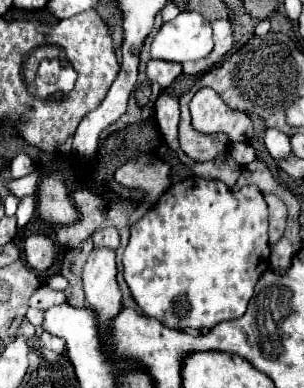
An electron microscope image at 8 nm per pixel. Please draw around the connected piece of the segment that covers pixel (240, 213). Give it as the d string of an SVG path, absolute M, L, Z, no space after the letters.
M193 177L169 187L155 207L131 227L123 255L123 275L141 311L177 331L211 329L221 321L239 319L247 311L255 283L269 267L267 215L267 203L255 185L235 193L223 181Z

